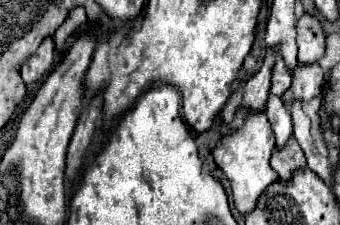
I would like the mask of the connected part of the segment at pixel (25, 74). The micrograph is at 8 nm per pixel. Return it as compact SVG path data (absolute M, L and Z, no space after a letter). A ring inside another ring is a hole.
M47 38L39 46L39 50L33 54L33 58L29 58L21 64L21 78L25 80L25 84L31 84L31 82L37 82L37 80L45 78L45 74L53 66L53 52L55 52L53 40Z

